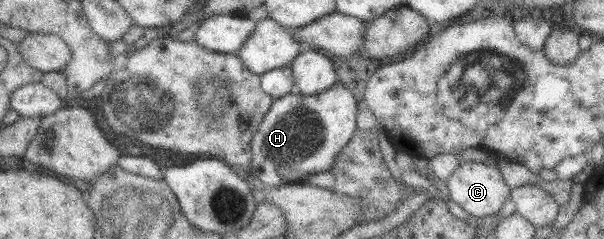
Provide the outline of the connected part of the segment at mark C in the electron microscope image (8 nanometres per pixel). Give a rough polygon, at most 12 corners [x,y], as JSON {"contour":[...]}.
{"contour":[[459,163],[444,180],[450,199],[479,221],[510,189],[494,164]]}

